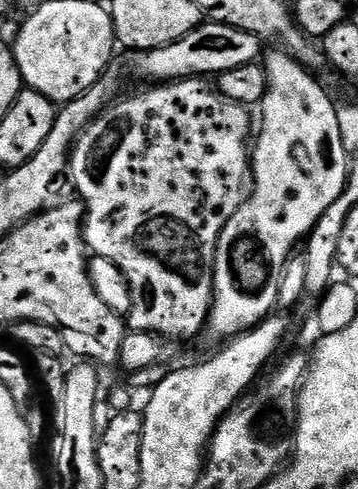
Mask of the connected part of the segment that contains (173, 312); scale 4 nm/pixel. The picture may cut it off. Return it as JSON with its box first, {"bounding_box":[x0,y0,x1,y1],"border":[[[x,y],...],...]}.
{"bounding_box":[69,77,253,339],"border":[[[202,77],[180,78],[178,82],[164,82],[151,84],[147,90],[139,90],[136,94],[120,97],[111,103],[106,110],[102,110],[96,118],[75,140],[71,147],[71,164],[69,167],[69,182],[76,190],[78,201],[83,203],[83,241],[86,242],[88,251],[96,258],[104,258],[117,268],[125,276],[125,280],[131,289],[131,311],[125,315],[125,322],[134,333],[153,334],[160,339],[167,338],[191,338],[199,329],[206,327],[211,313],[211,300],[213,297],[213,260],[217,240],[221,236],[221,228],[229,224],[233,212],[241,208],[241,204],[247,199],[249,193],[249,179],[251,173],[251,150],[249,143],[253,138],[252,111],[242,106],[237,100],[229,100],[210,81]]]}

